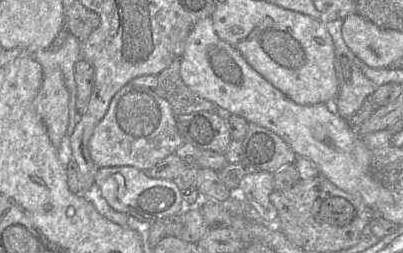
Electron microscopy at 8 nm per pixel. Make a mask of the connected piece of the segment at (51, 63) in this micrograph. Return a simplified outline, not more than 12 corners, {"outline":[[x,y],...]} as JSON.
{"outline":[[67,34],[59,48],[29,54],[43,76],[62,73],[69,92],[69,123],[75,118],[74,66],[81,57],[80,42]]}

